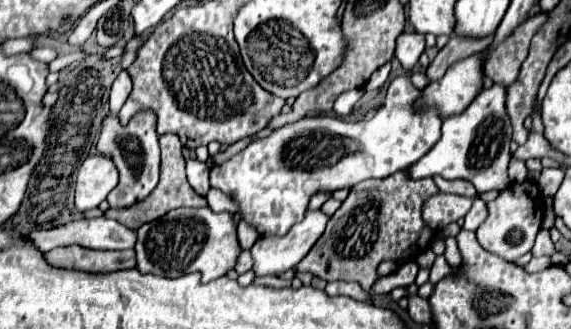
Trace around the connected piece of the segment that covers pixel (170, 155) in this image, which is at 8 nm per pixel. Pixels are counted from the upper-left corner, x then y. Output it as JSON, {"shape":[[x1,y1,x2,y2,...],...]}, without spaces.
{"shape":[[172,133,160,136,160,182,158,182,158,186,154,188,154,192,152,192,148,198,144,198,144,200,140,200,140,202,136,202,136,204,132,204,132,206,128,206,128,208,116,208,116,210,114,210,114,208,108,208,108,210,104,212,104,216,106,216,106,218,114,218,114,220,118,220,120,224,124,224,124,226,136,230,136,228,142,226,144,222,156,220,156,218,164,216,166,212,170,212,170,210,174,210,174,208,180,208,180,206,192,206,192,208,194,208,194,206,206,206,204,196,196,194,196,192,192,190,192,186,188,184,188,178,186,178,186,172,184,172,184,158,182,158,182,152,180,152,180,142,178,135]]}

